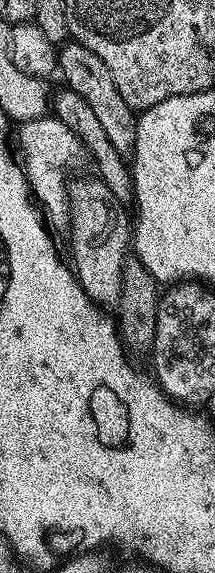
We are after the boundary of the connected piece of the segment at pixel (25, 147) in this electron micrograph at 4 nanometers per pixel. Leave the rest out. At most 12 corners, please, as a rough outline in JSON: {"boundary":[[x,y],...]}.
{"boundary":[[59,118],[17,129],[16,154],[51,227],[70,221],[66,166],[84,143]]}

